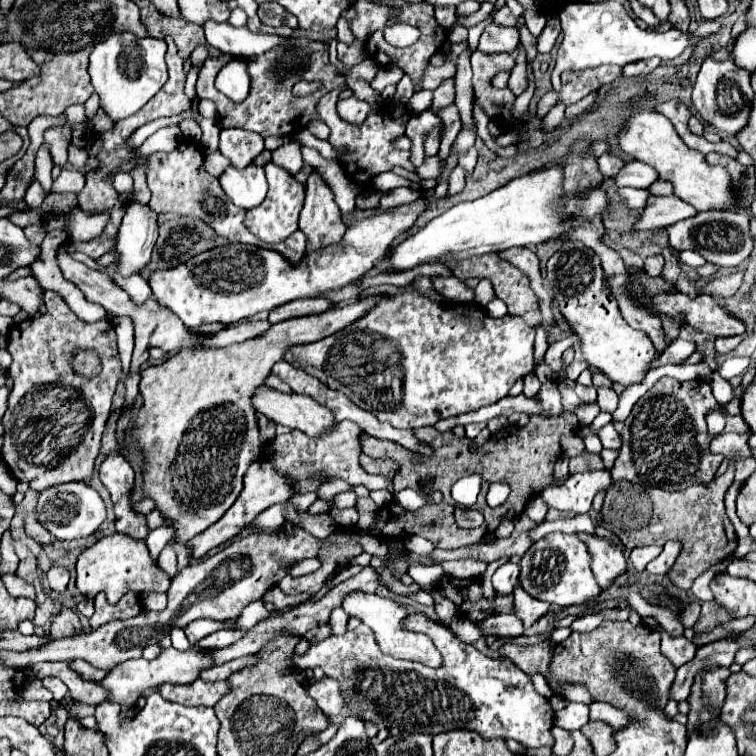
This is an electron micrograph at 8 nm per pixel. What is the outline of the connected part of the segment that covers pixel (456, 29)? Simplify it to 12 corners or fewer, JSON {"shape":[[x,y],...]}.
{"shape":[[455,23],[448,32],[451,44],[465,42],[468,29]]}

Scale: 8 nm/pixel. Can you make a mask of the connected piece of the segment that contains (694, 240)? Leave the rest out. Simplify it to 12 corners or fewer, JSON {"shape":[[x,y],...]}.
{"shape":[[699,212],[669,244],[721,268],[753,252],[745,212]]}

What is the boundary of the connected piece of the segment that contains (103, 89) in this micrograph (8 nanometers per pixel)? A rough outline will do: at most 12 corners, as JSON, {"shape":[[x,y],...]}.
{"shape":[[113,34],[89,76],[119,122],[167,82],[165,40]]}

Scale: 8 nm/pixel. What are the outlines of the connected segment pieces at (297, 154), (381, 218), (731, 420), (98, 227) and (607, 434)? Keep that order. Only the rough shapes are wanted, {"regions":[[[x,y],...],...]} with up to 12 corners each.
{"regions":[[[299,144],[275,148],[273,162],[291,174],[303,168]],[[425,200],[297,264],[225,244],[149,278],[187,328],[237,324],[365,276]],[[727,416],[725,432],[745,434],[749,426],[741,416]],[[109,210],[67,214],[71,242],[87,242],[105,230]],[[613,424],[599,428],[603,448],[619,450],[621,438]]]}

